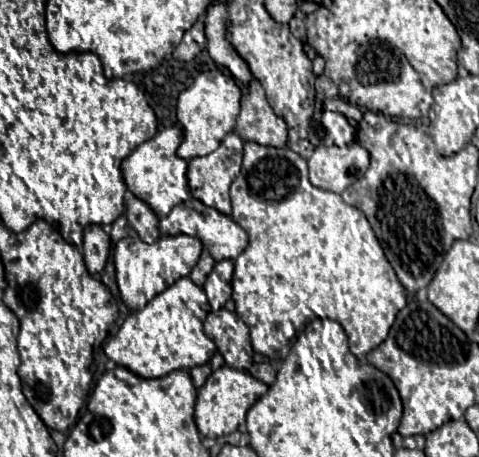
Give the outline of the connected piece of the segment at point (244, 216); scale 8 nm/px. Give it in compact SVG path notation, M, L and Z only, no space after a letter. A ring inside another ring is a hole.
M246 141L242 171L230 187L230 199L232 219L244 227L250 237L248 247L234 261L232 299L236 303L236 313L250 327L254 351L270 359L284 359L298 332L315 317L338 321L344 327L350 351L356 357L364 357L388 337L398 311L406 305L406 289L400 285L392 265L384 257L364 213L346 205L340 195L314 187L308 181L304 157L288 147L260 147L258 143Z

